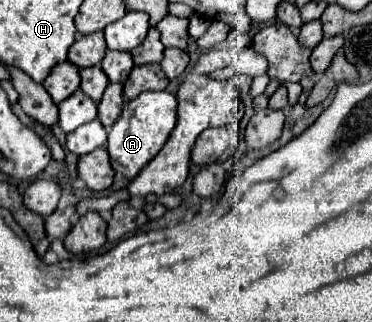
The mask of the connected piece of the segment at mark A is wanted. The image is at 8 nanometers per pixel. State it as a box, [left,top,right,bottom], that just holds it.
[107,92,177,180]

